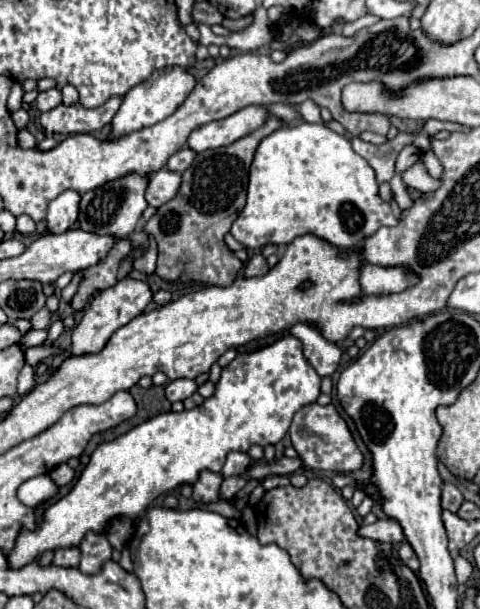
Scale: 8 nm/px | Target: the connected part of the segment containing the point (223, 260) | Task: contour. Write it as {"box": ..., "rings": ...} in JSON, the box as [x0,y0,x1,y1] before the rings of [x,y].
{"box":[145,103,301,287],"rings":[[[273,103],[267,105],[267,121],[253,133],[237,139],[235,143],[211,151],[197,153],[191,167],[181,173],[181,187],[177,195],[161,205],[157,213],[147,221],[145,233],[153,235],[159,247],[159,259],[155,275],[173,283],[205,283],[215,287],[229,287],[243,263],[225,245],[223,237],[229,233],[233,221],[245,207],[247,175],[255,147],[269,133],[289,127],[301,119],[301,113],[293,105]]]}

